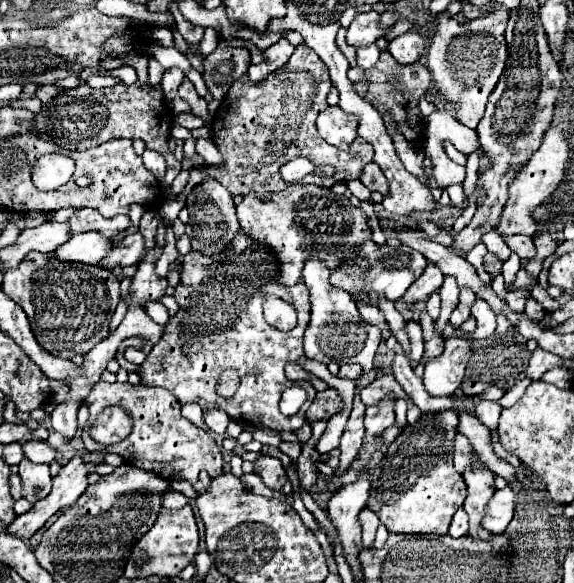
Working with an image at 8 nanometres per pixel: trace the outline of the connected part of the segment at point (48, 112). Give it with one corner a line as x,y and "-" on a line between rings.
138,80
134,84
124,84
118,82
116,86
110,88
90,88
86,82
80,82
74,90
64,90
60,96
52,98
52,102
42,104
42,110
34,114
34,128
38,134
48,136
54,144
66,150
86,150
92,146
100,146
108,140
116,138
140,138
144,140
148,150
156,150
166,158
166,178
164,184
170,186
172,180
178,176
182,170
180,162
174,158
174,154
168,150
170,142
170,130
174,122
174,112
170,104
166,102
160,84
150,86
150,84
140,84

